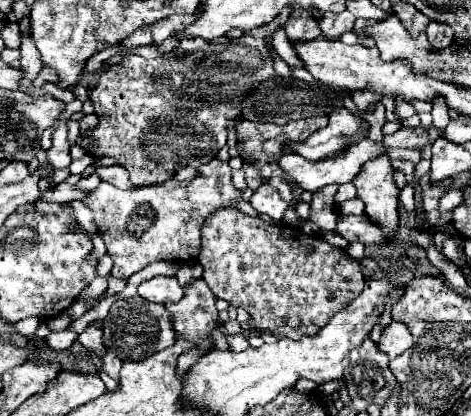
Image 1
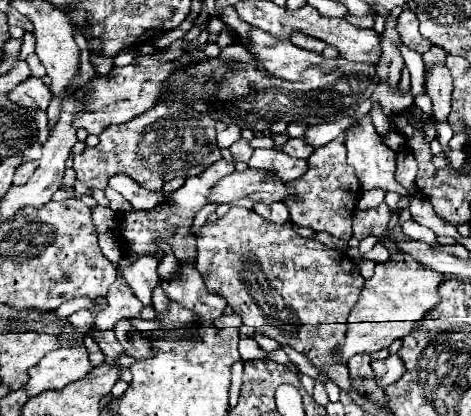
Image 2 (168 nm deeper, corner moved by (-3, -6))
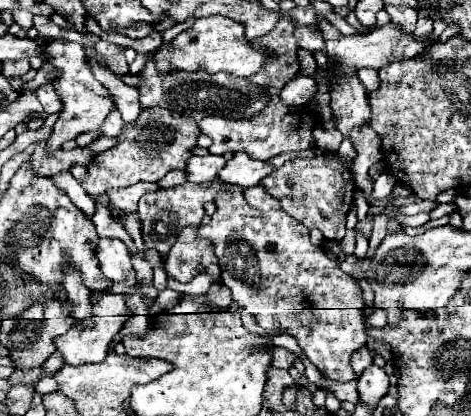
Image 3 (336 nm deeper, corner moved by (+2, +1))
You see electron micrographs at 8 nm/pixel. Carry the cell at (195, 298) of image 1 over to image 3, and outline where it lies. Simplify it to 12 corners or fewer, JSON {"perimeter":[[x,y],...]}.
{"perimeter":[[198,225],[180,231],[164,265],[180,283],[192,281],[200,267],[220,281],[210,241]]}

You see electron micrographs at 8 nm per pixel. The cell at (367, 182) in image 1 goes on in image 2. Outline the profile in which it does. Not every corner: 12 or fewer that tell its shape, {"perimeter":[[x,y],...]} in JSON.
{"perimeter":[[365,114],[347,134],[361,190],[405,190],[395,152]]}

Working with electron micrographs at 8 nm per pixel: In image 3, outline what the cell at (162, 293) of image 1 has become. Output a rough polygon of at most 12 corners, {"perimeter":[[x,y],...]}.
{"perimeter":[[120,239],[98,241],[106,279],[134,283],[130,253]]}

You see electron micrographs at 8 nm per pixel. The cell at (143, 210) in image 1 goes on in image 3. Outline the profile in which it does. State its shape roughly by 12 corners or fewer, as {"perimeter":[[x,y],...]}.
{"perimeter":[[192,155],[186,179],[213,181],[226,159],[218,155]]}

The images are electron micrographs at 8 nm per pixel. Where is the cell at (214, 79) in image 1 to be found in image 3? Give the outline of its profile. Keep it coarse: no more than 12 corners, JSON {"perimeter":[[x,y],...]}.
{"perimeter":[[138,123],[96,163],[72,167],[96,205],[114,209],[106,191],[158,183],[184,169],[200,135]]}

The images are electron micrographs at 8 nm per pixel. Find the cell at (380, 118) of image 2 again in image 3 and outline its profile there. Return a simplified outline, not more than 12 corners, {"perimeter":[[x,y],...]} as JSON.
{"perimeter":[[358,69],[366,91],[380,85],[376,69]]}

